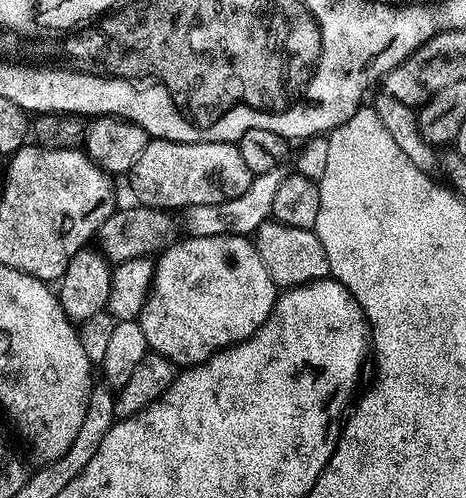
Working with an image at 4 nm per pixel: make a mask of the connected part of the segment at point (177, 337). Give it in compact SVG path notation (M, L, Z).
M190 237L177 240L155 258L152 290L138 318L142 335L153 353L160 353L177 367L208 361L221 349L252 337L266 323L276 305L278 287L270 279L255 244L248 237Z

